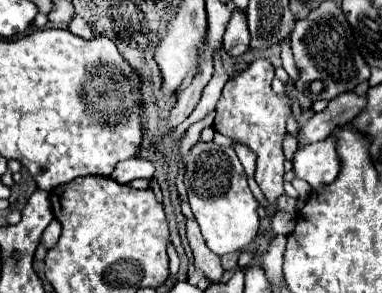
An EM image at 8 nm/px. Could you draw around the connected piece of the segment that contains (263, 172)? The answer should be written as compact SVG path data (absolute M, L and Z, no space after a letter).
M267 59L253 61L243 73L229 79L223 95L217 103L217 115L215 115L215 131L221 135L231 137L233 141L239 141L253 149L257 155L257 171L255 181L261 187L265 199L267 199L267 217L275 217L277 213L277 199L283 195L283 137L285 137L285 119L291 113L291 105L287 97L279 97L273 93L271 84L275 77L275 68Z

